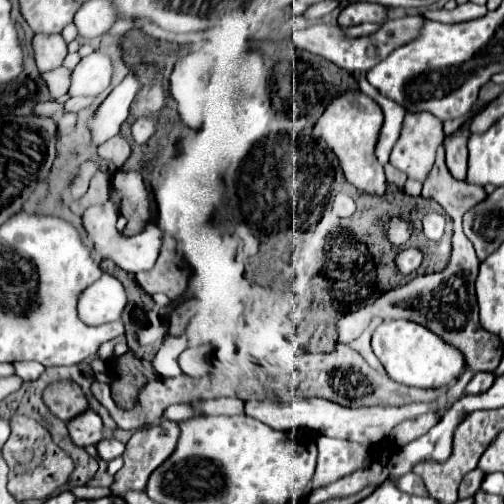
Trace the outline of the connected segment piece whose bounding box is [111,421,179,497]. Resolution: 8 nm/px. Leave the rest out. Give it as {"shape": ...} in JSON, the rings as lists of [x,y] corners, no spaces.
{"shape":[[[163,421],[159,425],[139,429],[127,443],[127,449],[123,453],[123,459],[125,459],[123,469],[125,471],[119,471],[115,475],[115,483],[111,485],[111,493],[117,497],[123,497],[125,491],[143,491],[149,475],[173,453],[177,437],[179,437],[179,427],[175,421]]]}

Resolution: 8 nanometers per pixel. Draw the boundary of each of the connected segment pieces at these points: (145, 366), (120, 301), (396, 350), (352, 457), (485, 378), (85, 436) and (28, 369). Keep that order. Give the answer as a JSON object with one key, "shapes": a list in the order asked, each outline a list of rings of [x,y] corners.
{"shapes":[[[[133,351],[114,358],[111,362],[111,371],[116,380],[111,384],[112,397],[115,403],[125,409],[131,409],[141,388],[149,381],[157,379],[157,371],[149,361],[137,359]]],[[[103,275],[99,281],[89,285],[79,297],[79,317],[87,325],[105,325],[119,321],[127,307],[127,293],[119,279]]],[[[391,321],[391,323],[379,325],[373,333],[371,345],[375,355],[387,369],[389,377],[409,387],[421,387],[421,389],[449,387],[467,369],[465,357],[463,353],[459,353],[459,349],[455,349],[453,345],[447,345],[439,335],[431,333],[431,329],[415,321]]],[[[317,437],[319,459],[313,477],[313,489],[335,482],[371,463],[370,448],[358,443],[349,443],[341,439]]],[[[475,373],[473,379],[467,385],[467,393],[483,393],[487,391],[495,381],[495,373]]],[[[89,409],[83,415],[69,421],[67,427],[69,427],[73,443],[79,447],[97,445],[103,439],[103,421],[93,409]]],[[[17,361],[15,363],[15,375],[19,375],[23,381],[33,381],[43,373],[43,365],[41,363],[25,363],[25,361]]]]}

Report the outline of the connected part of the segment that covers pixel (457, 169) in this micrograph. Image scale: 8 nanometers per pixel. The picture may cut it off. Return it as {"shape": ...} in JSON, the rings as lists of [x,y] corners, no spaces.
{"shape":[[[475,115],[469,117],[455,133],[447,135],[443,141],[445,153],[447,153],[447,167],[455,179],[465,179],[465,173],[467,173],[467,157],[469,157],[467,141],[471,137],[469,125],[471,125],[473,117]]]}

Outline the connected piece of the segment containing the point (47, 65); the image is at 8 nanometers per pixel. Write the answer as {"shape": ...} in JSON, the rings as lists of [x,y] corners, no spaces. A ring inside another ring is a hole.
{"shape":[[[61,33],[57,35],[35,35],[33,51],[39,71],[53,71],[63,65],[67,57],[67,43]]]}

